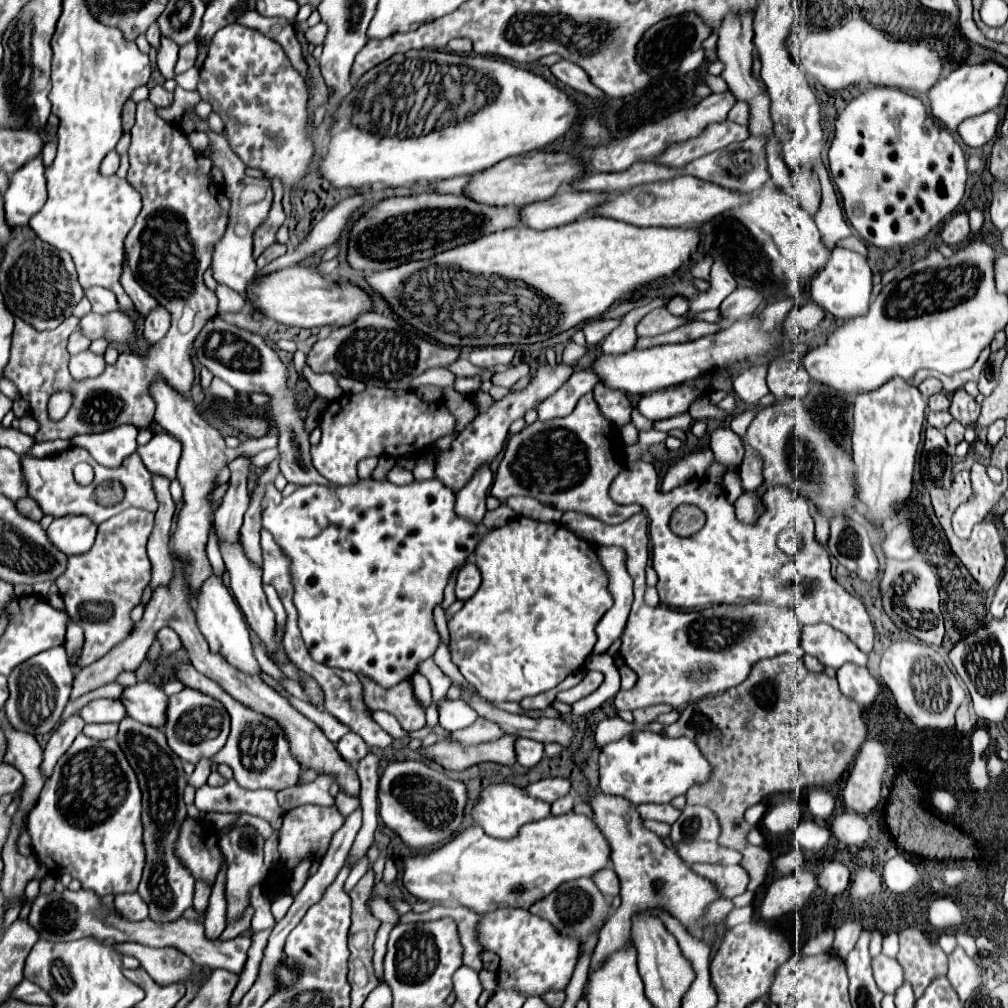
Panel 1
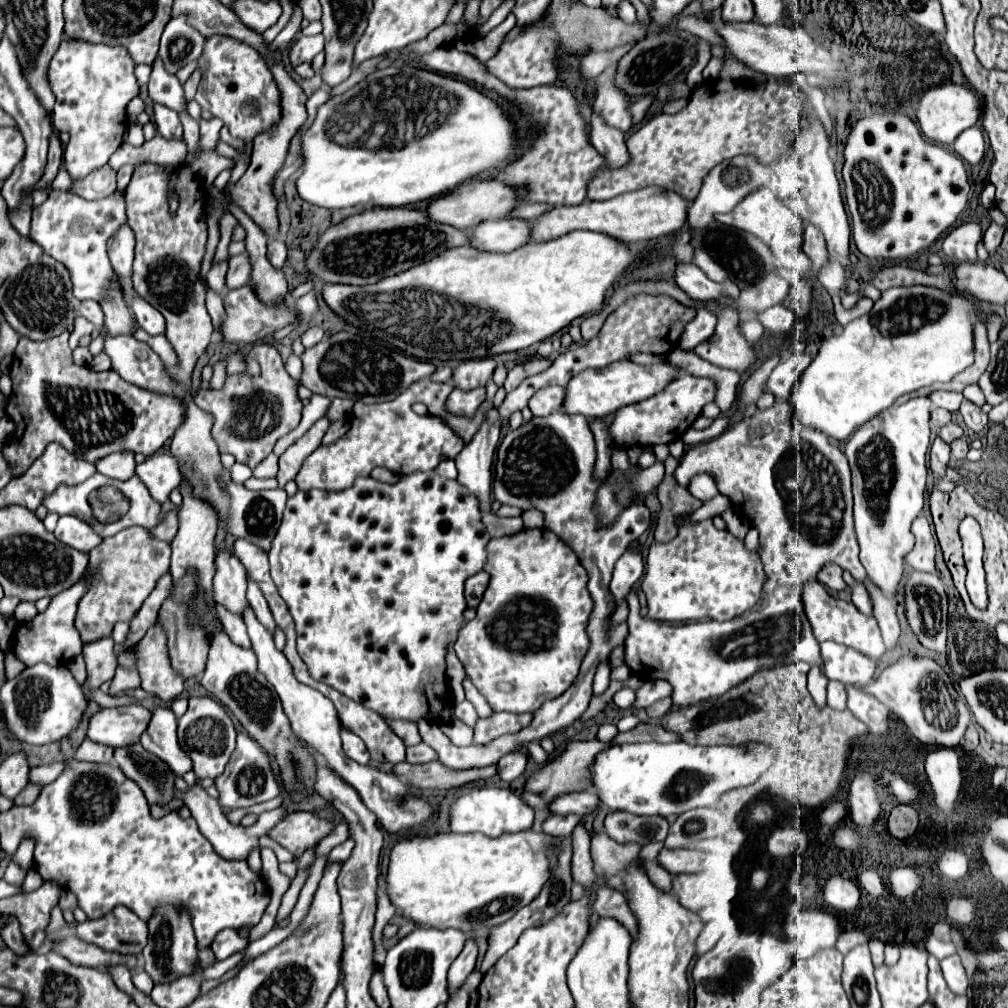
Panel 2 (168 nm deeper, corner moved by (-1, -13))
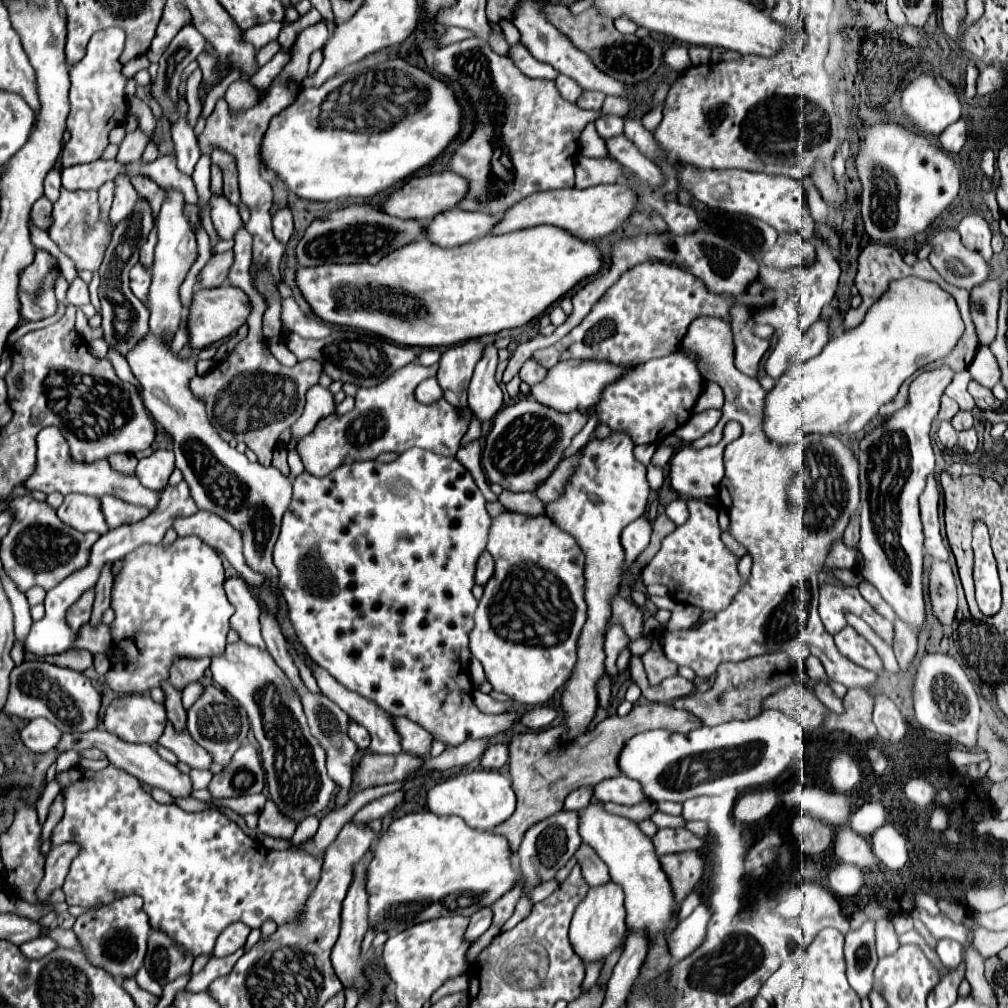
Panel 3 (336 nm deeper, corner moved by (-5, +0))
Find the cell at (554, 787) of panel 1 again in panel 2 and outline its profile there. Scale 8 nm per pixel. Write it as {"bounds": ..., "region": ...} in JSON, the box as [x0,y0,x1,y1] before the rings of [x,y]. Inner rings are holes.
{"bounds":[549,790,599,816],"region":[[[583,790],[583,792],[569,792],[569,794],[561,794],[555,800],[549,802],[549,810],[553,814],[579,814],[585,816],[589,812],[593,812],[599,806],[597,794],[595,790]]]}

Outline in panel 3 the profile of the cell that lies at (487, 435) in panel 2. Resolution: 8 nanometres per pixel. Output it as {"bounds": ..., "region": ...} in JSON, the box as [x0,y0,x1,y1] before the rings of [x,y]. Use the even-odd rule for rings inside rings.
{"bounds":[469,343,503,435],"region":[[[487,343],[483,349],[483,357],[475,365],[469,385],[469,407],[481,419],[481,423],[485,423],[483,435],[487,435],[493,415],[503,407],[503,393],[495,381],[495,367],[497,347],[493,343]]]}

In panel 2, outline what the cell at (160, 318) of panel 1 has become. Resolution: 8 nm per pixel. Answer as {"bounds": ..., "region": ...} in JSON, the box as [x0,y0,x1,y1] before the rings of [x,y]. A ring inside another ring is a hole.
{"bounds":[131,296,165,334],"region":[[[137,296],[137,300],[133,300],[133,304],[131,304],[131,310],[133,310],[133,316],[135,316],[137,324],[145,332],[149,332],[149,334],[165,334],[165,318],[161,316],[159,310],[155,310],[143,298]]]}

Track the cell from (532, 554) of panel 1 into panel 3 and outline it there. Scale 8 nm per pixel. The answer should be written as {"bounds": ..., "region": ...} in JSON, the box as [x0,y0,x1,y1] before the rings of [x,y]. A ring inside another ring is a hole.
{"bounds":[469,511,587,705],"region":[[[503,511],[493,519],[485,549],[495,559],[495,571],[485,585],[485,593],[475,613],[475,627],[469,633],[469,649],[473,657],[481,661],[493,691],[505,693],[521,705],[543,705],[565,685],[573,671],[573,663],[577,661],[577,639],[587,615],[583,599],[585,555],[581,555],[571,535],[553,527],[549,517],[533,517],[513,511]]]}

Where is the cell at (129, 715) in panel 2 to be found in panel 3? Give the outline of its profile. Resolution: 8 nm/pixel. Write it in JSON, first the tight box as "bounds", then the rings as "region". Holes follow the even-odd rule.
{"bounds":[103,695,167,745],"region":[[[149,695],[115,699],[103,715],[103,727],[129,743],[155,745],[167,725],[167,711]]]}

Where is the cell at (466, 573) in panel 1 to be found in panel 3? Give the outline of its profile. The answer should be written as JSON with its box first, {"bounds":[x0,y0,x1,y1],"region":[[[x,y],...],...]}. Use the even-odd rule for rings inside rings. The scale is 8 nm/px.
{"bounds":[475,551,493,585],"region":[[[485,551],[485,553],[481,555],[481,559],[477,561],[477,569],[475,569],[475,583],[477,583],[477,585],[485,585],[485,583],[487,583],[487,579],[491,577],[491,573],[493,573],[493,557]]]}

